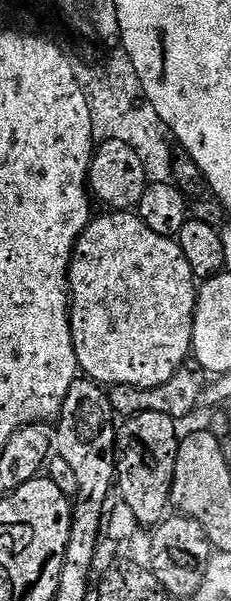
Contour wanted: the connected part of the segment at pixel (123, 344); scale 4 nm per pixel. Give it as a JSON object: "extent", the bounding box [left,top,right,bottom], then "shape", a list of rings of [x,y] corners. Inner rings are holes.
{"extent":[73,211,195,390],"shape":[[[112,211],[105,213],[107,215],[90,221],[87,227],[88,237],[93,237],[93,242],[78,241],[76,245],[76,266],[74,267],[74,289],[77,290],[77,318],[73,318],[73,322],[77,322],[77,345],[74,346],[75,356],[77,357],[78,367],[82,371],[85,370],[90,379],[98,384],[104,384],[106,387],[112,386],[137,386],[141,390],[159,387],[165,382],[172,380],[173,376],[182,369],[181,361],[191,354],[193,345],[193,311],[195,309],[195,282],[193,286],[193,277],[195,271],[189,264],[184,250],[172,237],[153,231],[146,226],[138,213],[134,211]]]}

